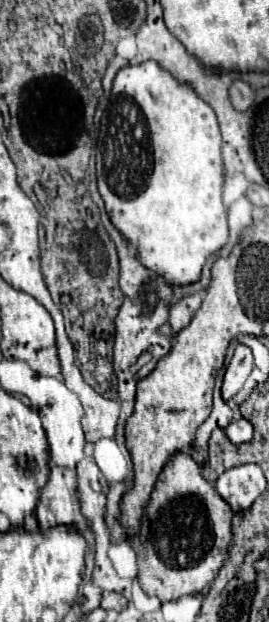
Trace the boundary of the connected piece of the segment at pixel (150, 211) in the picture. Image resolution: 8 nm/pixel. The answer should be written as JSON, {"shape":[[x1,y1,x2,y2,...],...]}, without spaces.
{"shape":[[146,60,142,64,136,66,124,66,118,70,114,84,112,84,112,92,110,92,110,106,108,106,108,114,104,114,104,118,100,120,100,134,98,134,98,146,96,146,96,174,98,174,98,190,100,196,106,204,106,212,112,220,112,224,124,234,124,238,128,242,134,244,140,262,144,262,144,266,148,266,150,270,156,270,160,276,164,276,170,284,190,284,194,280,200,278,200,270,202,264,208,260,210,254,214,254,216,250,220,250,226,240,228,240,228,222,226,222,226,206,222,202,222,184,224,184,224,174,222,174,222,154,220,154,220,130,218,130,218,122,216,122,216,114,212,110,210,104,206,104,196,90,190,84,180,82,178,78,174,78,168,70,164,70,158,62,154,60]]}

